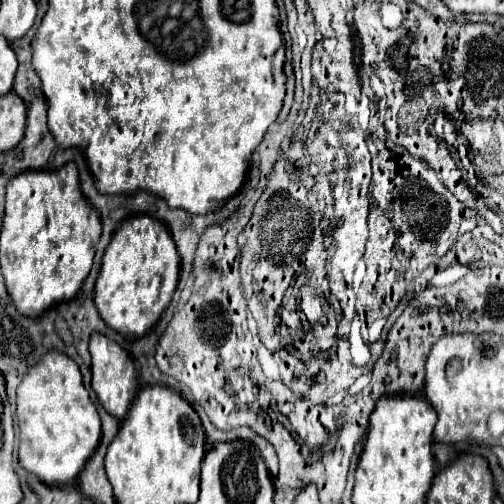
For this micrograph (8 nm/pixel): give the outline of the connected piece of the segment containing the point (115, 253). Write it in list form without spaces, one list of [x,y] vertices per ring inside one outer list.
[[[135,215],[113,233],[95,283],[95,305],[101,319],[125,335],[145,335],[169,307],[179,279],[179,253],[169,229],[149,215]]]

